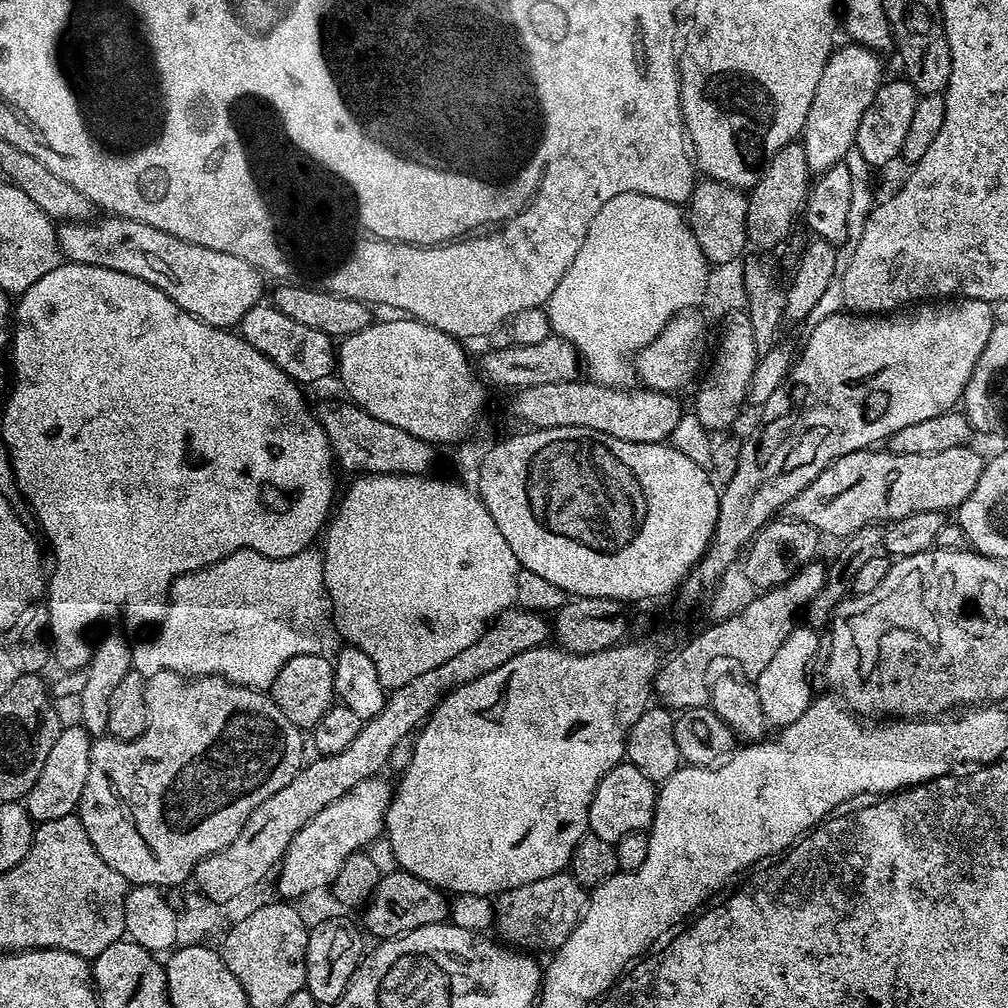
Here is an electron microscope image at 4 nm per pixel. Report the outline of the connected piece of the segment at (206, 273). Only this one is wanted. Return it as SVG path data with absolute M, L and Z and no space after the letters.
M109 215L104 218L108 220L100 219L96 218L91 222L64 222L56 228L56 241L65 261L86 266L102 266L106 270L118 270L134 278L142 278L142 282L158 286L158 290L162 290L162 294L178 302L182 310L194 314L194 318L215 328L231 329L239 325L246 310L265 299L266 288L264 292L264 276L259 272L261 269L243 256L191 244L182 238L174 238L174 234L166 234L166 230L146 226L146 222L125 220L123 216Z

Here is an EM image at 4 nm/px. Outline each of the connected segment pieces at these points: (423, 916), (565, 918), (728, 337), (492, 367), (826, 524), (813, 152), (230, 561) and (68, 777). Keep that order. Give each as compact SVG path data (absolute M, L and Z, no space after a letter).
M403 870L385 872L362 915L362 924L369 937L376 936L377 941L388 940L391 936L400 936L403 932L418 930L422 926L445 923L450 916L450 900L441 889L414 874Z
M565 870L550 878L538 878L538 882L526 882L509 892L495 897L496 922L494 932L505 945L541 954L549 948L555 950L570 938L574 926L578 926L586 907L586 889Z
M734 310L728 315L730 316L720 334L712 364L698 390L694 408L694 415L710 432L726 428L735 420L741 406L747 401L756 361L759 359L754 350L754 332L750 327L747 313Z
M551 335L546 342L534 342L534 346L512 343L508 349L498 352L485 351L485 356L478 363L478 375L485 385L496 388L519 390L530 386L546 386L546 382L562 382L577 379L582 361L576 348L561 336Z
M954 446L950 450L941 450L939 454L894 454L887 450L863 448L850 454L842 454L806 490L802 490L788 503L786 512L791 519L806 522L817 528L825 537L840 536L847 538L852 533L862 530L871 524L880 524L898 518L906 518L906 514L919 512L943 512L948 508L959 509L966 498L978 486L978 478L982 478L982 470L986 463L985 457L980 457L972 446Z
M855 42L848 44L842 48L837 47L829 56L822 78L815 87L815 96L811 100L804 123L802 143L806 150L809 171L814 174L841 163L848 148L855 145L858 122L882 83L881 57L864 45Z
M316 546L303 548L285 560L240 548L208 568L177 576L168 591L166 607L156 630L153 640L140 645L137 643L132 653L135 671L145 677L155 672L176 672L189 678L221 676L232 684L257 690L271 689L274 678L278 678L278 670L282 670L290 658L298 658L298 654L332 658L342 644L336 621L332 619L332 603L326 590L324 553Z
M83 726L61 727L54 747L46 757L46 766L42 766L42 774L38 774L26 797L28 815L37 825L54 822L54 818L66 818L79 809L82 790L86 790L86 774L90 774L92 741L93 737Z

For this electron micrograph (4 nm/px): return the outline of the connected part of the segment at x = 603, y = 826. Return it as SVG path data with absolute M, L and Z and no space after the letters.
M616 764L614 770L610 770L601 778L594 790L594 798L588 811L588 832L615 845L616 841L626 834L644 832L651 828L657 791L657 785L633 764Z

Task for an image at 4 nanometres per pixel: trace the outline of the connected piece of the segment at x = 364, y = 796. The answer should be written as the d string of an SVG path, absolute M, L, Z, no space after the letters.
M378 775L358 782L354 790L346 790L338 802L330 802L326 810L318 810L318 814L294 834L278 865L280 877L276 880L276 888L285 901L296 902L310 890L332 885L338 870L342 870L342 862L346 862L350 854L367 849L385 831L394 784L384 779L383 775Z

